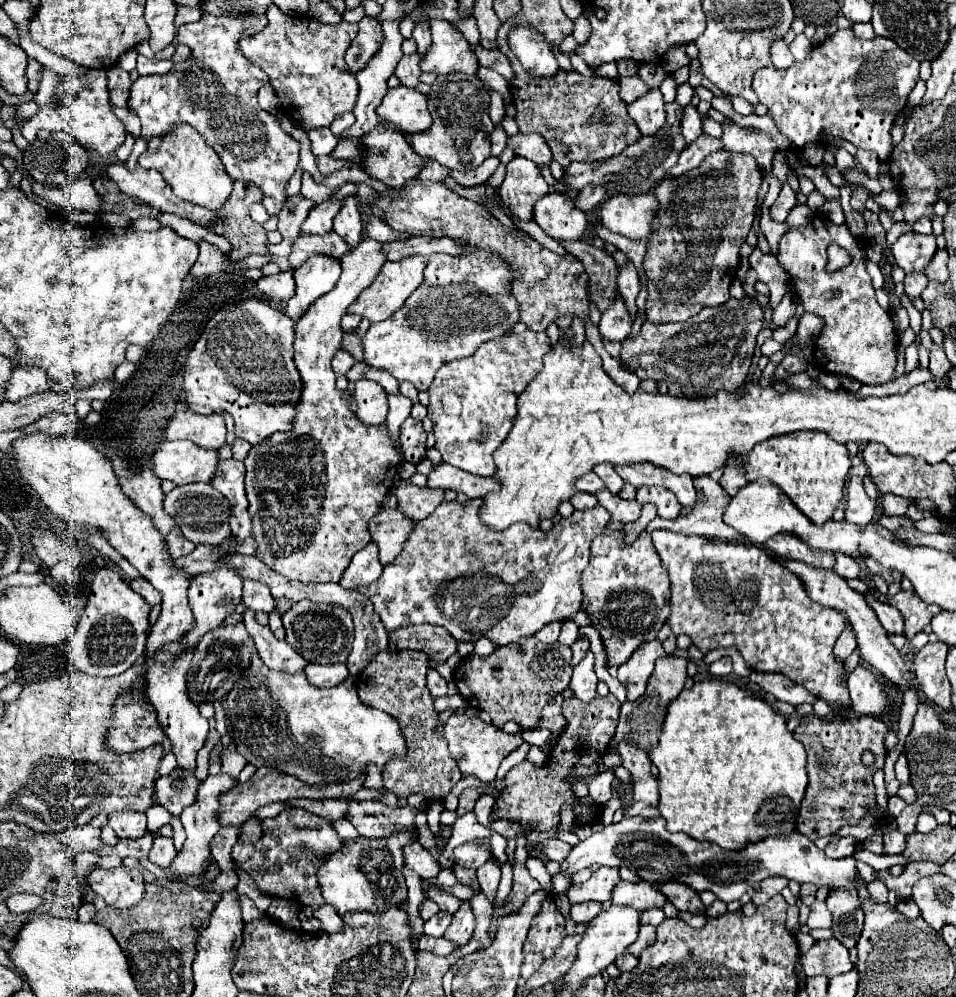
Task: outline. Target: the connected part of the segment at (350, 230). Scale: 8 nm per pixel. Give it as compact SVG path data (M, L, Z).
M354 195L346 197L342 209L334 217L334 231L352 247L356 247L362 239L362 219L358 211L358 201Z

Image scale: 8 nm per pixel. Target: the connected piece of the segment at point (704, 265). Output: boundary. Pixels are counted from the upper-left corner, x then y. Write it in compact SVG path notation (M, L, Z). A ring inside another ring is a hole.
M718 151L708 155L698 169L682 177L664 177L656 185L654 195L660 201L660 211L652 223L656 235L650 237L644 259L648 275L648 321L686 321L704 307L728 301L728 287L738 271L738 251L752 229L762 179L762 169L758 169L758 163L748 153ZM712 159L728 161L722 165L722 171L714 171L716 163Z

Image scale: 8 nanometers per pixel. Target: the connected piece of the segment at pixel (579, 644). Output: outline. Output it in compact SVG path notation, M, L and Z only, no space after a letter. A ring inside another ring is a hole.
M580 637L574 645L572 645L572 653L574 653L574 657L572 657L572 663L576 665L582 657L584 657L584 653L588 651L588 647L590 647L590 641L586 639L586 637Z

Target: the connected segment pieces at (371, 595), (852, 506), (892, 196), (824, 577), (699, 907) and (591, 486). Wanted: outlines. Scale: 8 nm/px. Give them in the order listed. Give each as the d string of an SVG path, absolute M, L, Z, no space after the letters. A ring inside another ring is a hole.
M470 499L466 507L456 501L444 501L438 505L430 517L414 523L402 553L384 567L384 575L380 575L372 585L356 589L374 603L388 633L408 623L432 623L444 627L452 637L456 637L456 641L474 643L480 635L486 635L496 645L506 645L520 637L534 635L544 625L564 621L580 611L580 581L590 561L590 543L610 521L608 511L602 509L602 505L588 511L574 511L570 517L554 523L550 531L532 529L526 523L514 523L506 531L494 533L478 519L480 505L482 499Z
M852 477L850 485L846 489L848 495L848 505L846 505L846 521L852 521L856 525L866 525L874 519L876 505L874 501L866 495L862 479Z
M868 191L868 195L872 196L878 205L886 207L888 211L896 211L896 207L898 207L901 202L900 196L896 191L882 191L880 194L873 194Z
M780 559L794 575L798 575L810 595L810 599L818 601L820 605L824 607L832 607L832 609L840 609L846 613L848 621L850 621L850 627L854 629L856 633L856 641L858 641L858 647L860 647L860 653L862 653L862 659L864 663L868 663L870 667L876 667L890 683L896 683L896 685L902 685L902 687L912 687L912 689L918 689L918 681L916 677L912 675L910 667L904 663L900 651L888 641L888 633L882 629L878 617L874 617L874 611L866 605L866 599L862 593L854 591L848 587L846 579L838 577L834 571L826 571L826 569L816 569L816 567L810 567L810 565L804 565L800 561L784 561Z
M666 881L666 885L658 885L658 889L662 889L662 893L666 893L666 897L674 903L674 907L678 911L688 911L688 913L702 913L704 911L704 903L700 901L698 891L690 889L688 885L678 885L678 881Z
M590 471L590 473L586 473L584 477L578 479L576 489L578 491L586 491L586 493L598 493L600 489L604 489L604 485L602 485L602 479L598 479L596 473Z

